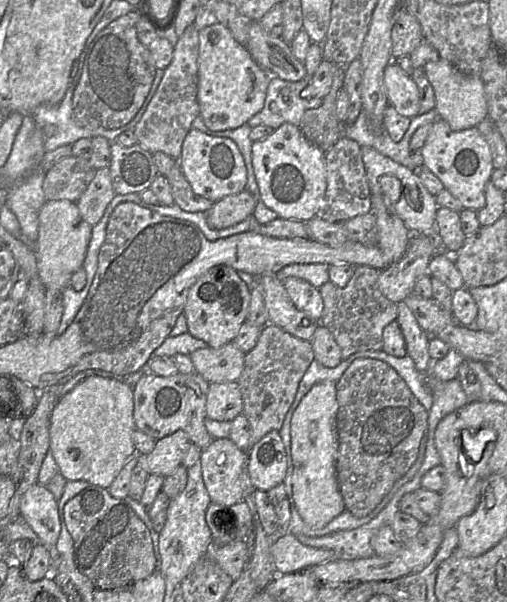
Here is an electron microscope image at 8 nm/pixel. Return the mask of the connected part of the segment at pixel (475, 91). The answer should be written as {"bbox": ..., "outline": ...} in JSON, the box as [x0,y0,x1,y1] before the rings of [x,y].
{"bbox":[423,58,488,131],"outline":[[[441,58],[427,62],[423,69],[434,91],[438,119],[447,122],[452,130],[461,131],[476,127],[488,118],[484,87],[480,77],[463,74]]]}

